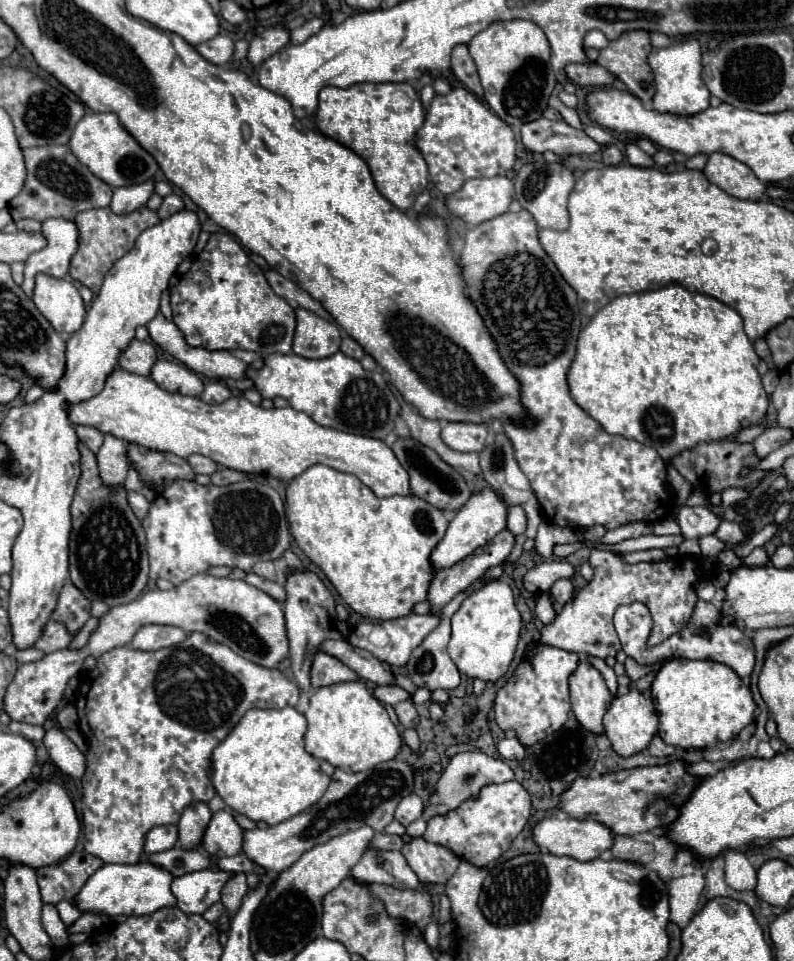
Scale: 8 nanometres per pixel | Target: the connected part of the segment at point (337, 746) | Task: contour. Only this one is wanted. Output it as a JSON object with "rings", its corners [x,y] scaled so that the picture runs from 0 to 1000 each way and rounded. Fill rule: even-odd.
{"rings":[[[436,709],[413,715],[403,715],[390,725],[385,740],[388,761],[383,765],[385,781],[408,790],[416,796],[433,802],[471,800],[481,792],[491,792],[504,784],[506,767],[501,757],[491,750],[481,732],[469,725],[469,719],[458,709]]]}

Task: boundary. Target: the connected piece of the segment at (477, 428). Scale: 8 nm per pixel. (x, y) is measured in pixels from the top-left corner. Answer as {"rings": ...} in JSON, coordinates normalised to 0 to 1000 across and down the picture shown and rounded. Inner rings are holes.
{"rings":[[[562,440],[557,444],[557,459],[572,469],[605,469],[615,453],[612,440]]]}

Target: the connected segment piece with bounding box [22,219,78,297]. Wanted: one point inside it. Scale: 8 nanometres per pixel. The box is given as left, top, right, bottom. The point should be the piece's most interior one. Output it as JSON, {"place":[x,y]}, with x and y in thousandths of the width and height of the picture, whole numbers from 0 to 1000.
{"place":[78,245]}

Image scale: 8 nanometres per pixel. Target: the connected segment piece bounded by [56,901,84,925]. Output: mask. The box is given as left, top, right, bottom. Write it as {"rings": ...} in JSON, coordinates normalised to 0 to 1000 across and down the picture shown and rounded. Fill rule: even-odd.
{"rings":[[[76,938],[71,942],[73,950],[76,950],[76,956],[83,960],[83,963],[91,963],[96,956],[101,956],[106,950],[98,946],[98,944],[91,944],[86,938]]]}

